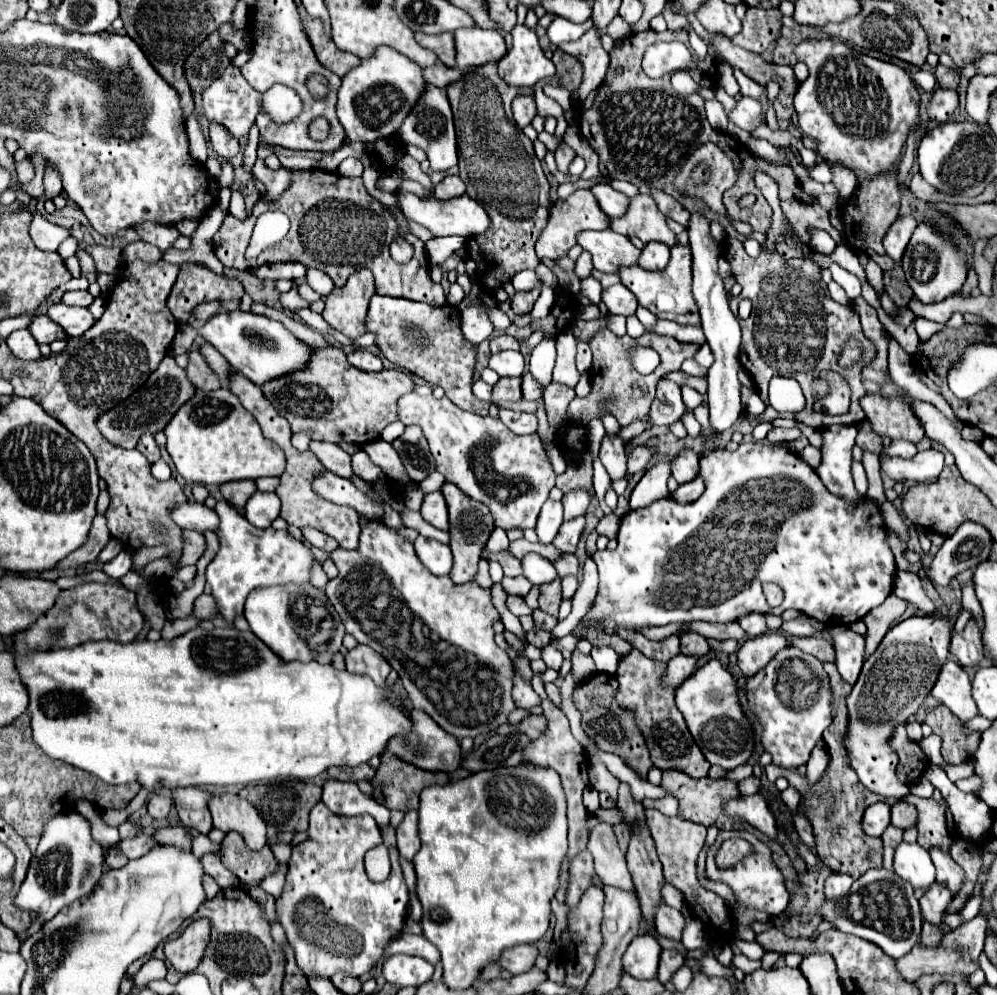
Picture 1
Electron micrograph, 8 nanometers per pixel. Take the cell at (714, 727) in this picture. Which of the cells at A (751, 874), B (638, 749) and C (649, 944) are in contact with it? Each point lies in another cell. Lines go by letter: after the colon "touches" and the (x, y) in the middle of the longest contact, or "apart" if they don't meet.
A: apart
B: apart
C: apart

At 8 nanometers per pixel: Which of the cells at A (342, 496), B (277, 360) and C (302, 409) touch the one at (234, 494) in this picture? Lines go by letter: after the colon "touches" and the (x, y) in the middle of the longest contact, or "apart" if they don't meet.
A: apart
B: apart
C: apart

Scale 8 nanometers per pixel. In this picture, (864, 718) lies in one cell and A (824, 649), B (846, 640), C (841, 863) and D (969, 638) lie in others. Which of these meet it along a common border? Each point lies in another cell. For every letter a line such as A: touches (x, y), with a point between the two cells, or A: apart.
A: apart
B: touches (859, 672)
C: touches (847, 723)
D: touches (949, 644)

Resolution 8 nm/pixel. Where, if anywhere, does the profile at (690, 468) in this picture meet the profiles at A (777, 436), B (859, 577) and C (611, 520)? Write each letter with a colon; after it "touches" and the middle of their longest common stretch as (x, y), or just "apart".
A: apart
B: touches (698, 465)
C: apart

